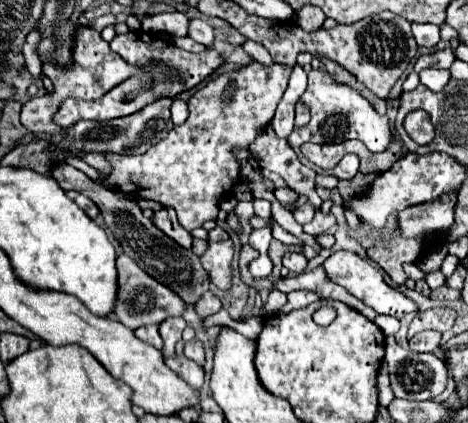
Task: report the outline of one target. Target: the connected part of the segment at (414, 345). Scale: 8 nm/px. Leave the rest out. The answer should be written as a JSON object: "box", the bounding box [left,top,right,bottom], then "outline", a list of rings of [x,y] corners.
{"box":[409,332,441,352],"outline":[[[419,332],[409,340],[411,350],[415,352],[433,352],[441,342],[441,334],[439,332]]]}

